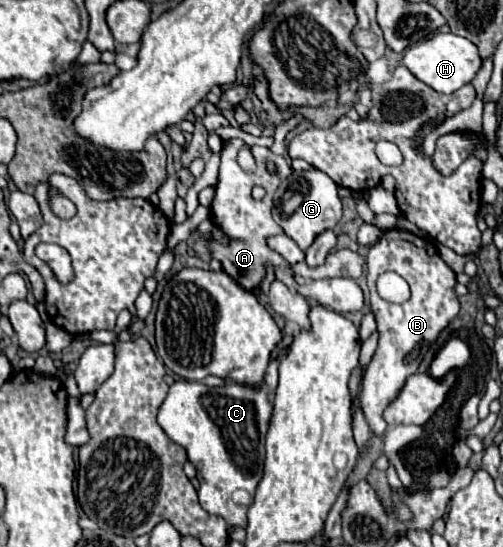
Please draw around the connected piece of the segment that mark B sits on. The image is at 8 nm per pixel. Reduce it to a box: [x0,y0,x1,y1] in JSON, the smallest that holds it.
[360,228,460,436]

